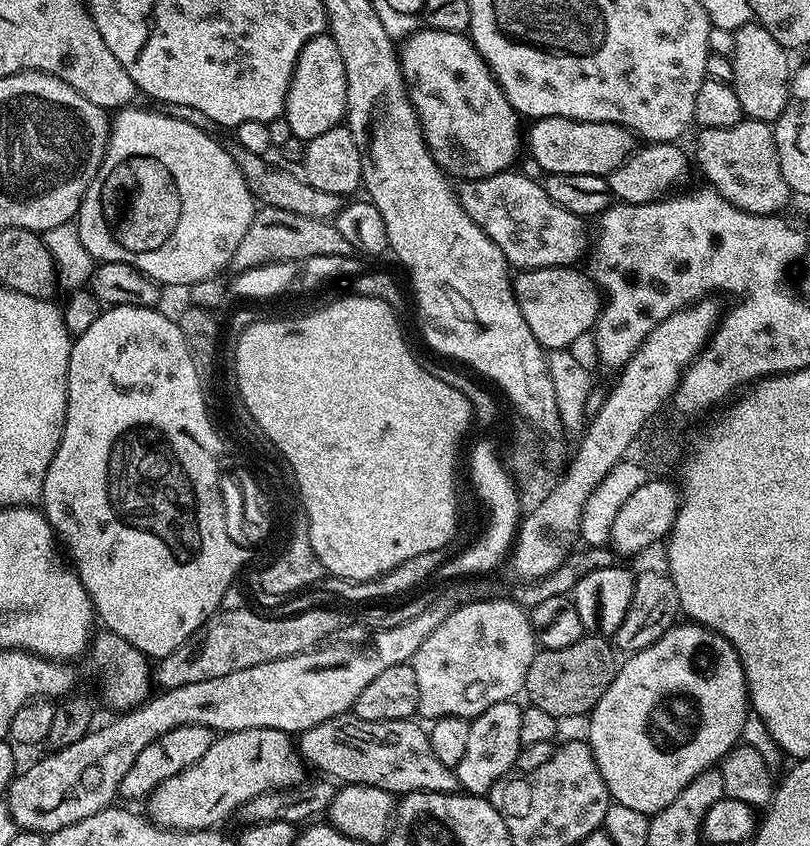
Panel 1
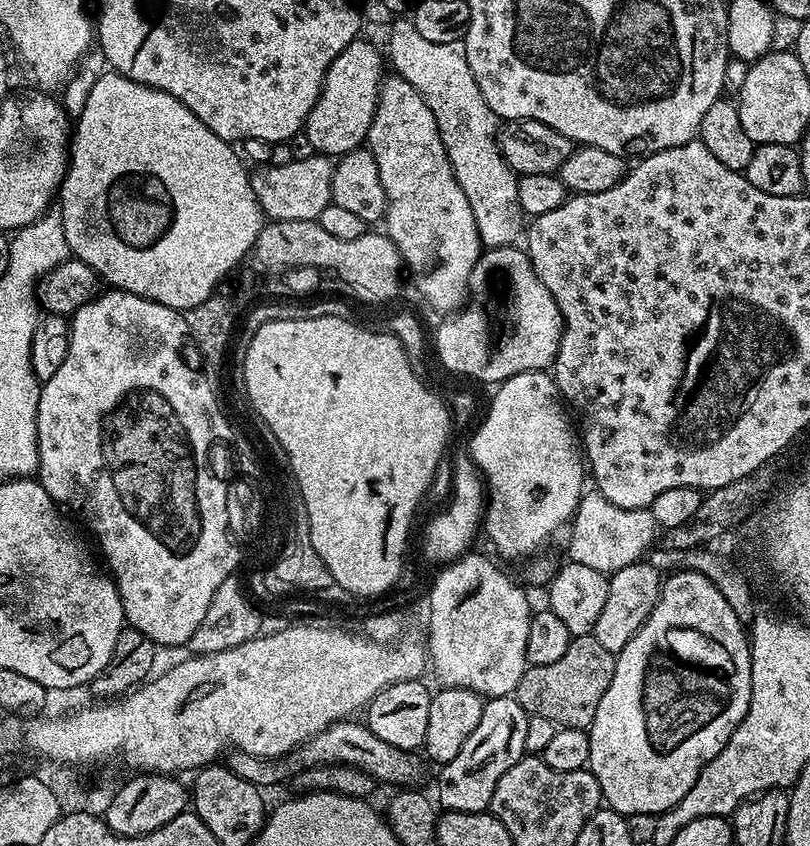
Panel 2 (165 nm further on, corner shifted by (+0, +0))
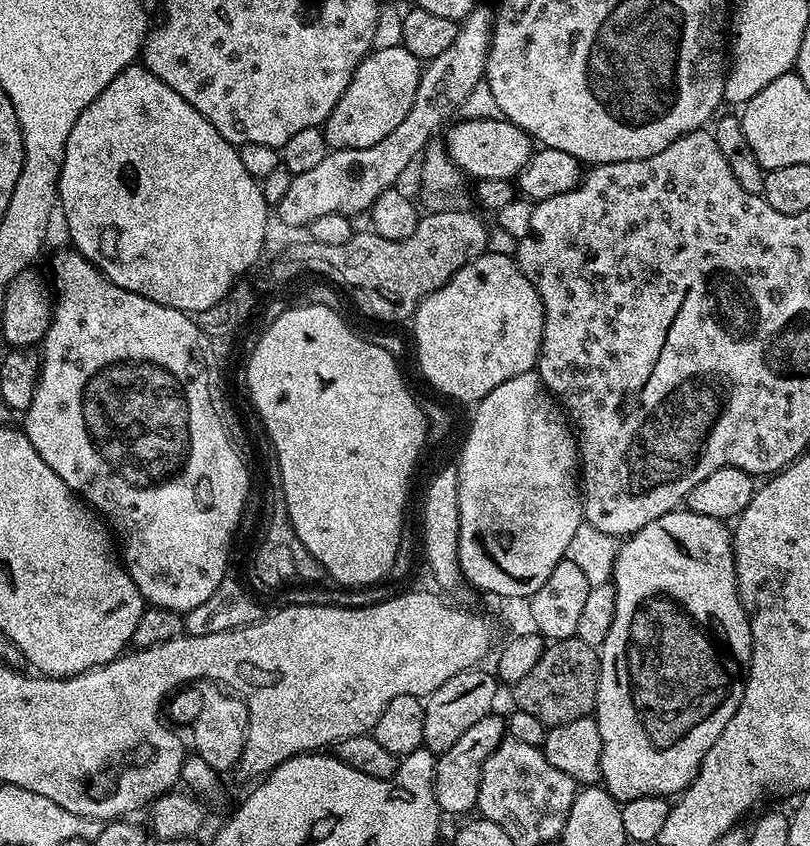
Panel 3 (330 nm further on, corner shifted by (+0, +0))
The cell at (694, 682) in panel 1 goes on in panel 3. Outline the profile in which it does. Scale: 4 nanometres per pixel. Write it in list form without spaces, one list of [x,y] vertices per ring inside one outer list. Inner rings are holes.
[[[687,510],[662,514],[662,518],[654,518],[654,522],[642,526],[642,530],[627,537],[619,545],[610,583],[616,590],[614,622],[610,622],[610,634],[606,634],[598,649],[600,681],[594,713],[598,722],[598,734],[602,734],[602,774],[600,775],[602,786],[618,802],[643,796],[672,798],[683,792],[698,774],[702,766],[702,758],[706,758],[706,750],[710,750],[710,746],[718,742],[718,734],[726,730],[726,722],[730,722],[730,718],[738,710],[742,702],[744,684],[748,681],[748,667],[752,657],[752,635],[748,615],[742,606],[736,585],[736,563],[729,525],[718,518],[710,518],[706,514]]]

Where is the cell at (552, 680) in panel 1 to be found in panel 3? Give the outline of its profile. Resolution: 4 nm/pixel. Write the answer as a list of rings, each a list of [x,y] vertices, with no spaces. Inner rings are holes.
[[[578,639],[553,640],[545,647],[542,658],[511,689],[515,707],[526,714],[534,714],[546,726],[574,722],[574,718],[591,716],[596,711],[600,658],[597,649]]]

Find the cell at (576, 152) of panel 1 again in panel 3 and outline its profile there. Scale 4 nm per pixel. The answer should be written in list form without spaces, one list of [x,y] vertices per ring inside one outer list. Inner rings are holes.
[[[503,118],[495,120],[465,119],[452,132],[452,141],[447,141],[446,151],[461,173],[469,172],[473,181],[510,180],[515,181],[521,170],[530,162],[534,141],[518,126]]]

